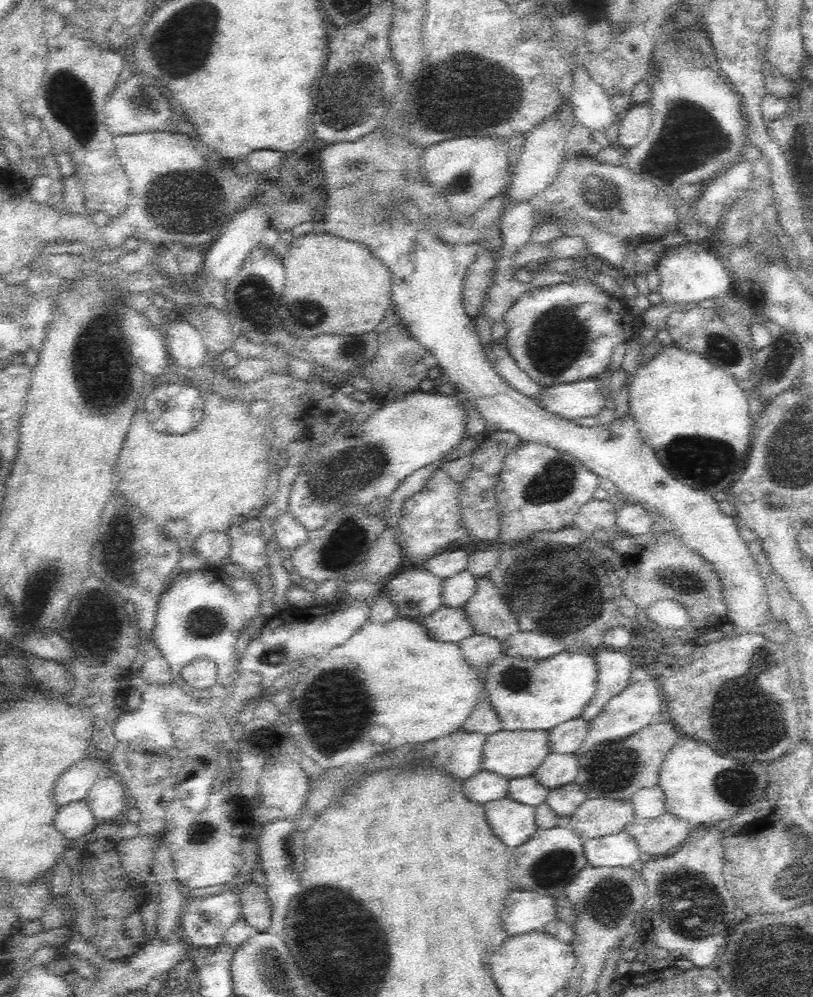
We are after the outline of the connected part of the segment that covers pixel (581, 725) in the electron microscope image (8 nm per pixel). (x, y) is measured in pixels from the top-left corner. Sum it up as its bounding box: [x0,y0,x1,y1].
[548,717,588,754]

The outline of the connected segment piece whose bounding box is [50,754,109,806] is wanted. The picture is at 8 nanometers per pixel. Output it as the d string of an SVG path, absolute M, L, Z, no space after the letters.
M91 754L87 755L56 778L50 795L58 806L84 800L90 786L107 773L109 773L108 764L101 762Z

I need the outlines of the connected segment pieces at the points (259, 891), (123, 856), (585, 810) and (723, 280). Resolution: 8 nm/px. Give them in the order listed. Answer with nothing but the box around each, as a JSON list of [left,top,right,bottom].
[[240,882,272,932],[116,834,157,882],[569,798,634,840],[653,243,735,308]]

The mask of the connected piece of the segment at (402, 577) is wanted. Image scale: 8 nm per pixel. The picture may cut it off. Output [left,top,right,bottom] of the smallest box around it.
[381,566,442,620]

